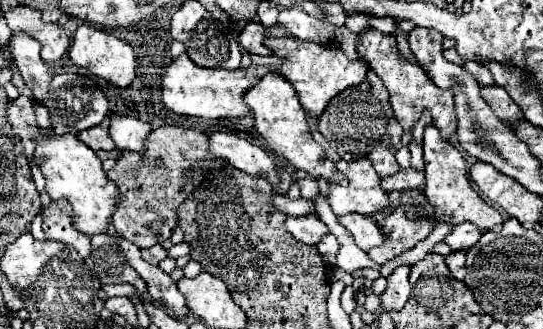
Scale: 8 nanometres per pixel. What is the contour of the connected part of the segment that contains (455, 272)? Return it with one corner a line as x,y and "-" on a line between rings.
465,251
447,255
447,257
445,257
445,263
447,263
451,275
453,275
457,281
463,281
463,277
465,277

